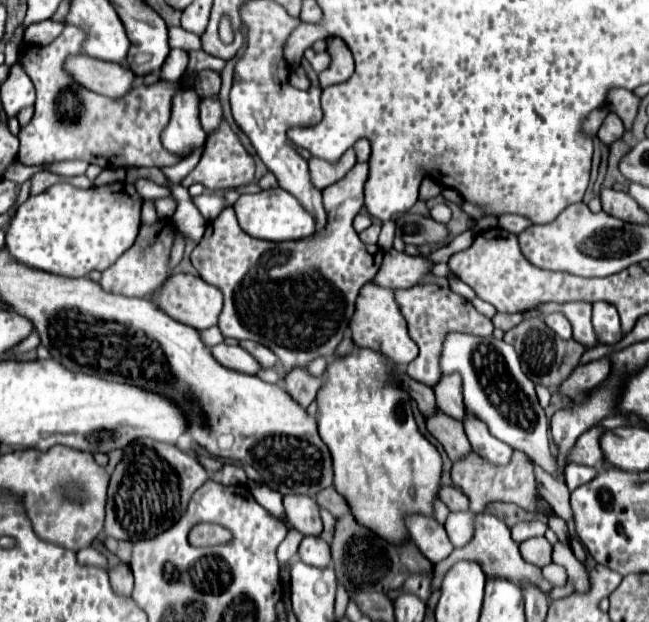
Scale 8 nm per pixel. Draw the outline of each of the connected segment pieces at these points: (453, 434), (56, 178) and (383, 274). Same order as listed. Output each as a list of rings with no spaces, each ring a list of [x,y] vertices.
[[[437,409],[437,415],[425,417],[425,425],[427,425],[427,431],[443,445],[443,449],[451,461],[457,461],[471,453],[469,441],[465,439],[463,423],[457,423],[457,419],[449,417]]]
[[[41,171],[41,173],[35,173],[33,175],[33,187],[31,187],[31,193],[37,195],[37,193],[43,193],[47,187],[55,185],[55,183],[61,183],[63,181],[63,175],[55,175],[51,171]]]
[[[391,249],[385,253],[383,263],[371,283],[389,289],[407,289],[417,285],[423,277],[427,277],[431,265],[433,263],[429,263],[423,255],[411,257],[407,253],[399,253]]]

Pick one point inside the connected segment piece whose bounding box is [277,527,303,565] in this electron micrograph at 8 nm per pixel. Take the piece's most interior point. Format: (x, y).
(289, 545)

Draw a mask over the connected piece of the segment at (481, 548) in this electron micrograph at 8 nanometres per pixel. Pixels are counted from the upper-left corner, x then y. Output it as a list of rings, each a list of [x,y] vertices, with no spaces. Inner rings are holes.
[[[487,513],[473,515],[473,517],[475,517],[475,537],[473,537],[473,541],[469,545],[465,545],[463,549],[455,549],[445,561],[435,565],[435,571],[433,571],[433,591],[439,589],[441,575],[445,575],[445,571],[451,567],[451,563],[457,563],[457,559],[473,559],[475,563],[481,565],[481,569],[485,571],[485,577],[489,577],[489,579],[509,579],[515,585],[525,585],[525,583],[527,585],[537,585],[537,589],[541,593],[549,595],[553,585],[543,577],[539,567],[533,567],[531,563],[523,561],[523,557],[519,553],[519,545],[511,539],[509,527],[501,519],[497,519],[493,515],[487,515]]]

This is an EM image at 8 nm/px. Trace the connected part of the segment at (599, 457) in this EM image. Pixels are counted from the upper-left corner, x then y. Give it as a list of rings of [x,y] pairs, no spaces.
[[[591,427],[585,431],[577,439],[577,445],[573,445],[573,451],[569,451],[569,463],[581,463],[599,469],[603,465],[603,453],[599,447],[599,437],[603,433],[605,431],[601,427]]]

